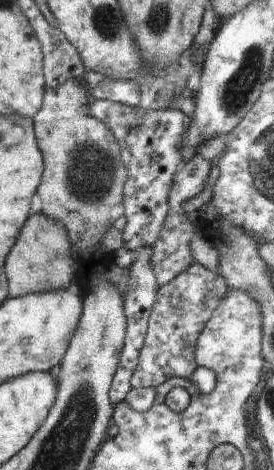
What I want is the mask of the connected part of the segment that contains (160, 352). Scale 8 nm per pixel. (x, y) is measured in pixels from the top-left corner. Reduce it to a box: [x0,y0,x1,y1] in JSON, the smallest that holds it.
[130,260,230,389]

